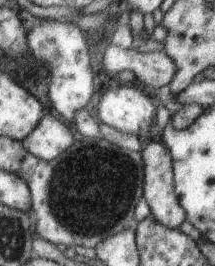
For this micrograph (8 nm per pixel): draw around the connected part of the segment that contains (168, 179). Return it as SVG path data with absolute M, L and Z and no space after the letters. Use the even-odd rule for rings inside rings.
M145 142L140 154L143 160L143 197L152 218L168 229L178 229L184 216L182 204L174 192L174 160L160 142Z

